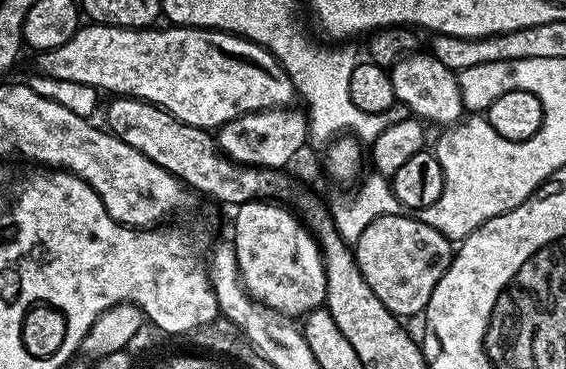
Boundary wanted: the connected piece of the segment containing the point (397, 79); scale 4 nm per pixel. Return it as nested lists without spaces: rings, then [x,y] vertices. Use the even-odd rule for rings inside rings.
[[[410,52],[398,58],[389,70],[397,102],[405,105],[409,109],[406,111],[422,123],[434,122],[437,128],[448,128],[454,122],[461,121],[466,113],[465,98],[461,95],[464,94],[463,88],[454,70],[441,64],[432,52],[421,53]]]

